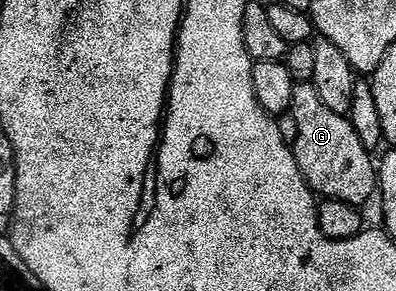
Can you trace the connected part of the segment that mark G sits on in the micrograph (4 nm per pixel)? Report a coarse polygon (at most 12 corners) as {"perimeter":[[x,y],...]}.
{"perimeter":[[298,83],[293,156],[314,195],[364,208],[374,156],[348,117]]}

